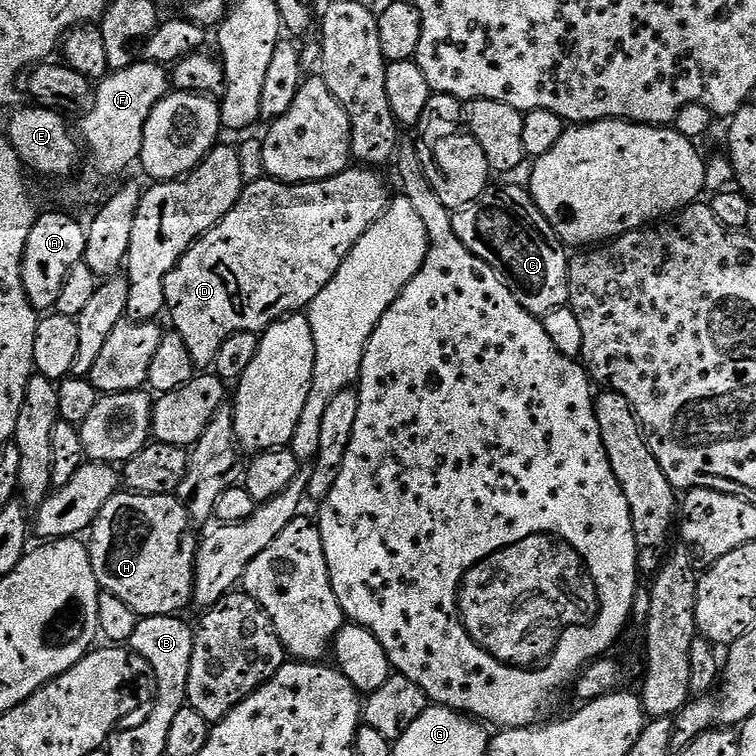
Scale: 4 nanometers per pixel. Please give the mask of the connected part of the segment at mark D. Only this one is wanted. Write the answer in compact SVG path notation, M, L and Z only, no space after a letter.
M349 166L336 176L325 180L315 180L309 184L283 184L281 180L271 178L261 178L245 183L242 194L230 210L230 214L226 214L226 218L219 220L205 236L195 240L192 247L186 250L183 258L176 263L174 270L170 270L170 274L166 274L164 279L164 303L167 315L172 315L171 327L180 335L182 342L186 342L186 350L190 350L190 358L197 369L208 370L215 365L218 346L222 346L222 342L226 342L230 334L235 332L263 333L264 329L269 328L275 320L282 320L286 316L307 309L308 305L314 302L314 298L318 298L318 294L328 285L330 278L338 274L338 266L342 266L342 262L350 254L358 238L362 238L362 234L370 230L372 223L384 213L384 209L388 206L390 191L388 192L387 186L384 185L383 178L375 176L372 172L375 171L364 166Z

